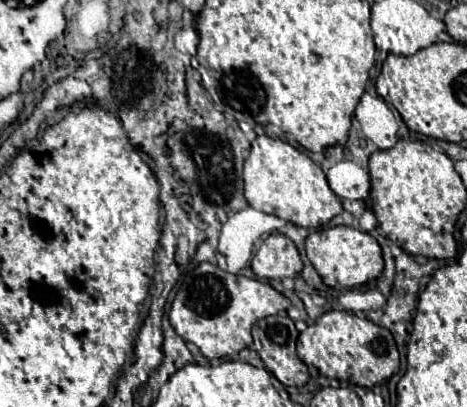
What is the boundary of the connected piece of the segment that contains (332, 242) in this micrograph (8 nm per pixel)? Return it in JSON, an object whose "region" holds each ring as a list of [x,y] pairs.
{"region":[[[334,226],[310,232],[310,236],[306,238],[306,254],[316,272],[322,276],[324,284],[332,288],[336,288],[338,284],[346,288],[362,286],[370,280],[376,280],[384,270],[382,248],[376,238],[372,238],[368,232],[350,226]]]}

